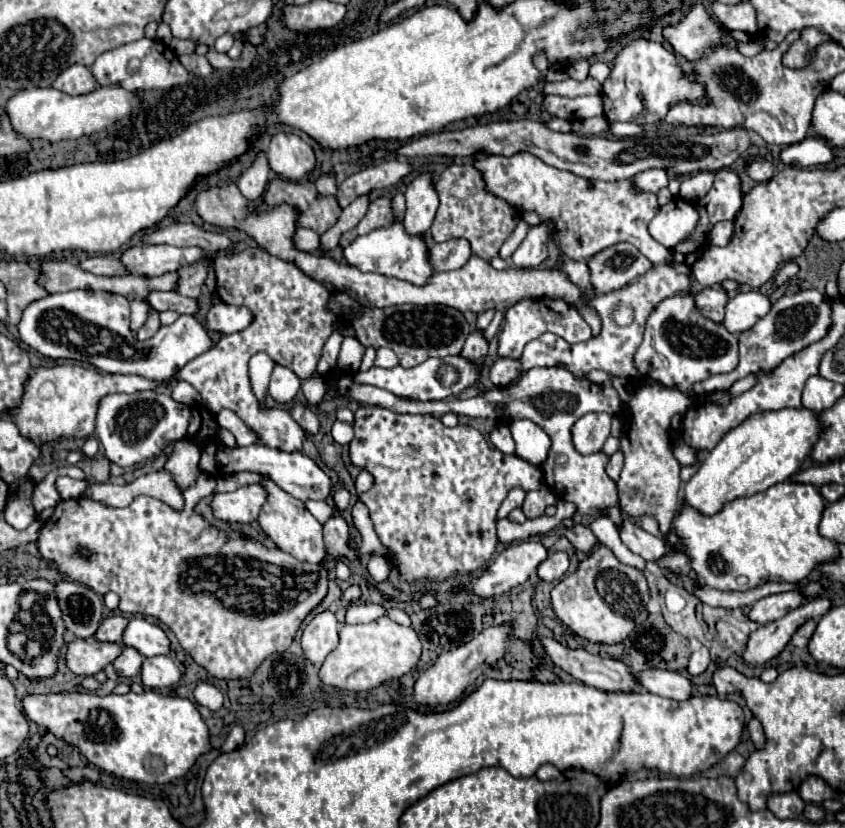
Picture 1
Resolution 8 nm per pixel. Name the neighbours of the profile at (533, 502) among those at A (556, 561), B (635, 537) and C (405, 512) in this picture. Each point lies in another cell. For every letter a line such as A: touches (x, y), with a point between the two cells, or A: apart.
A: apart
B: apart
C: touches (535, 489)

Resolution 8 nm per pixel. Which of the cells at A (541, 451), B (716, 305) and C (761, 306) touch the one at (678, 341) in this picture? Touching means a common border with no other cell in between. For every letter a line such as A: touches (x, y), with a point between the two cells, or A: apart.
A: apart
B: touches (700, 312)
C: touches (727, 329)

